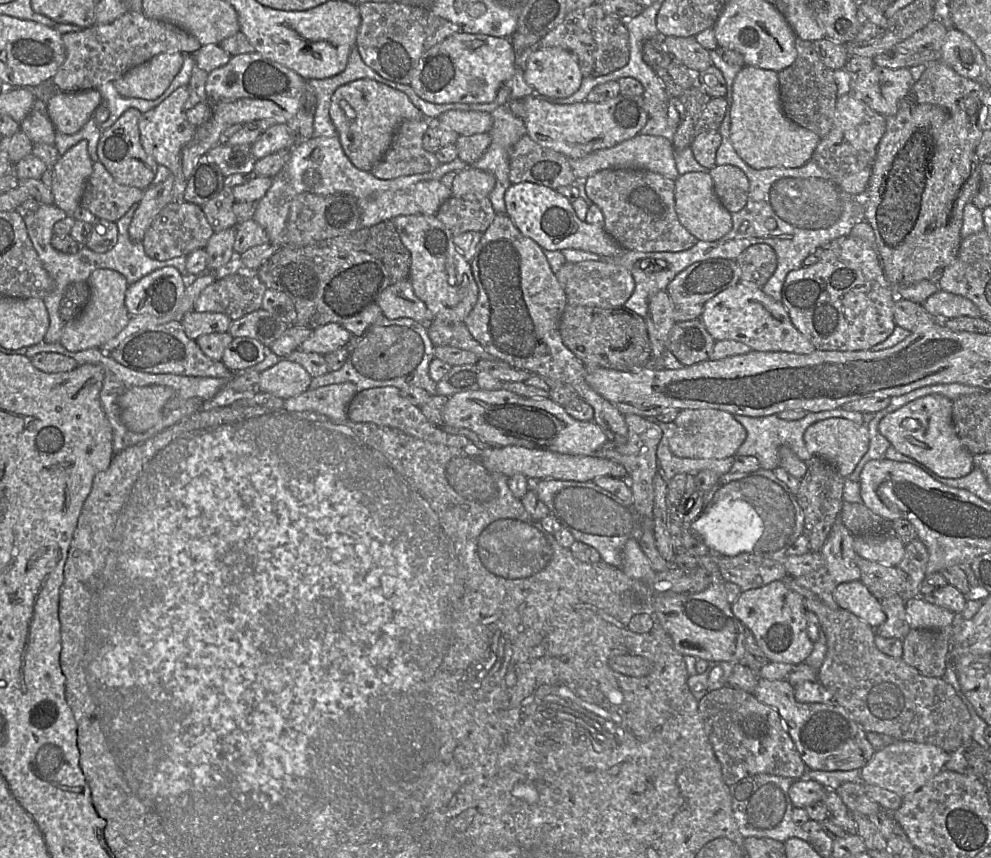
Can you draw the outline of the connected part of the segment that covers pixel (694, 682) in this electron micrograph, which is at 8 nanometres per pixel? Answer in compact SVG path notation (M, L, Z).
M711 661L703 673L688 676L687 684L695 699L699 701L708 692L725 686L732 673L733 664L726 661Z

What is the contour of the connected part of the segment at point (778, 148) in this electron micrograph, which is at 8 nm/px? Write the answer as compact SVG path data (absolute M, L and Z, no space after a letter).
M745 65L733 83L730 139L740 158L754 169L798 168L812 159L820 137L791 121L784 113L778 72Z

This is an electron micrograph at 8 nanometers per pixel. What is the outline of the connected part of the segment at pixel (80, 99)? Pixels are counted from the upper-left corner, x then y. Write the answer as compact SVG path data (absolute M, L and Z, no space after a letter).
M97 89L82 91L56 91L47 101L47 111L56 132L71 135L77 133L94 117L102 102Z

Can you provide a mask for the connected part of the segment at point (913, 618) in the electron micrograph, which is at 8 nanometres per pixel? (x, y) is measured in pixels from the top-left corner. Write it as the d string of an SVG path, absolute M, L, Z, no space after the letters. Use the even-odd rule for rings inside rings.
M921 596L906 600L906 613L911 629L941 630L954 620L955 613L931 604Z

